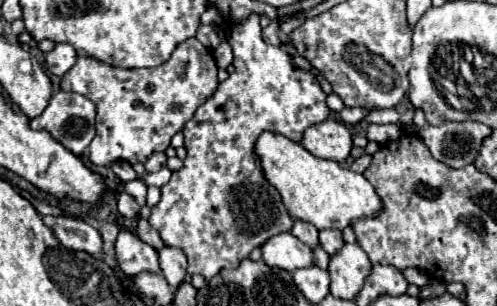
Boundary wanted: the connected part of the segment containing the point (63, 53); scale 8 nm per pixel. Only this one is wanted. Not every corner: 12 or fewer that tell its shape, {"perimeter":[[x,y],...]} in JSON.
{"perimeter":[[58,43],[46,55],[50,73],[62,77],[76,63],[76,49]]}

